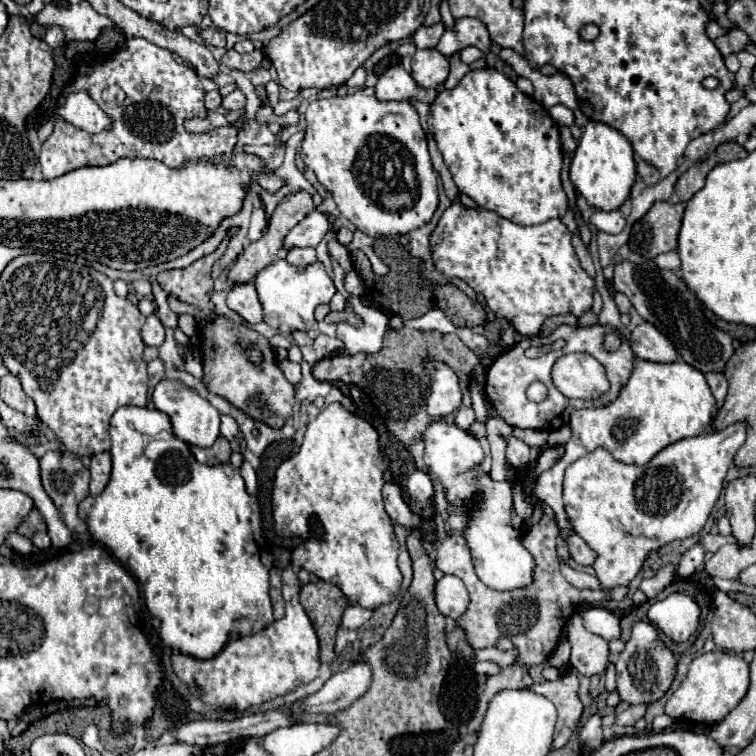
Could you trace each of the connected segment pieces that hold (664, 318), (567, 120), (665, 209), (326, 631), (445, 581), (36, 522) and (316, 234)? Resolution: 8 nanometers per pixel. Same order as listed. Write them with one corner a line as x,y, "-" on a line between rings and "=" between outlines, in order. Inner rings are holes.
622,260
614,270
614,290
622,292
630,298
636,312
656,326
678,350
680,358
700,370
702,374
708,372
724,372
726,362
734,354
732,338
716,328
702,312
696,296
688,290
688,286
676,276
672,270
660,270
660,292
658,292
658,266
652,260
640,260
630,262
-
674,288
676,288
676,300
674,300
=
562,104
548,108
548,114
558,126
572,126
574,124
574,112
=
654,202
654,206
632,226
628,248
644,258
656,258
662,252
676,250
682,214
682,202
=
324,580
308,582
300,588
300,604
304,606
308,618
314,624
314,630
320,640
320,660
334,660
334,636
340,626
342,612
348,606
346,596
334,584
=
446,574
442,580
438,580
436,604
444,616
448,616
452,620
460,618
470,604
470,596
466,592
464,582
456,576
450,576
450,574
=
34,508
34,510
30,512
30,516
20,524
18,534
26,536
26,538
30,538
30,536
34,536
36,532
46,532
46,522
44,522
42,514
=
312,210
304,220
300,220
288,232
284,246
286,248
292,248
292,246
316,246
324,238
324,234
328,230
330,230
328,218
322,212

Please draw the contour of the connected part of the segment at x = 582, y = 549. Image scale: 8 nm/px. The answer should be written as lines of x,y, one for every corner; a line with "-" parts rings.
568,520
568,526
570,526
570,536
568,536
568,546
570,546
570,554
572,554
572,558
574,558
574,562
576,564
580,564
580,566
592,566
594,564
594,560
598,558
598,554
574,532
574,528
572,528
572,524
570,524
570,520

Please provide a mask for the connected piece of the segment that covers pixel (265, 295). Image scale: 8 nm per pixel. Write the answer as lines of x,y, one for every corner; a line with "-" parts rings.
276,260
256,274
254,286
264,308
264,322
276,328
280,334
292,334
294,330
310,330
314,324
316,306
330,302
330,298
336,292
334,282
326,274
322,262
294,266
286,260

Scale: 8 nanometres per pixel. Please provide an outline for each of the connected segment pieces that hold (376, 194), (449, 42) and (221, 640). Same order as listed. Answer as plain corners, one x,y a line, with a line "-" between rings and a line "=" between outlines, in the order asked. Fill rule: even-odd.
360,88
358,92
354,94
348,94
348,96
334,96
334,98
324,98
324,100
314,100
308,104
308,110
306,110
306,134
304,134
304,142
302,142
302,148
300,148
300,156
304,160
304,164
314,170
316,178
320,180
320,184
332,194
334,202
338,204
338,210
364,234
372,236
372,238
378,238
378,236
392,236
392,234
408,234
410,230
416,230
424,224
430,222
432,214
436,212
436,206
438,206
438,178
436,178
436,172
432,168
432,162
430,162
430,154
428,154
428,146
426,146
426,134
420,126
420,120
418,120
418,114
416,110
412,108
410,102
378,102
376,94
374,94
374,88
=
478,18
456,20
456,26
452,30
444,32
436,50
442,52
444,56
452,56
454,52
464,50
466,46
476,46
482,52
490,50
490,34
482,20
478,20
=
124,406
114,412
114,416
110,420
108,434
110,434
110,440
112,440
112,450
110,450
110,454
112,454
112,478
110,478
110,482
108,482
108,486
104,488
102,494
88,496
88,498
84,498
80,502
78,516
86,522
92,536
102,546
106,546
126,568
130,568
130,572
142,584
144,600
146,600
146,606
148,606
150,614
162,620
162,626
160,626
162,642
166,646
170,646
172,650
178,650
178,652
194,656
194,658
212,658
224,648
230,632
240,628
242,620
244,620
244,634
246,636
266,628
266,624
270,624
270,620
274,620
272,618
272,604
270,604
270,596
268,596
268,572
273,567
273,558
262,558
262,550
266,545
266,540
262,528
260,528
260,508
258,508
258,502
246,492
240,470
234,468
232,464
222,464
222,466
198,464
196,458
192,456
188,444
182,442
176,436
172,436
168,440
152,438
146,446
140,448
138,446
138,432
130,424
126,424

